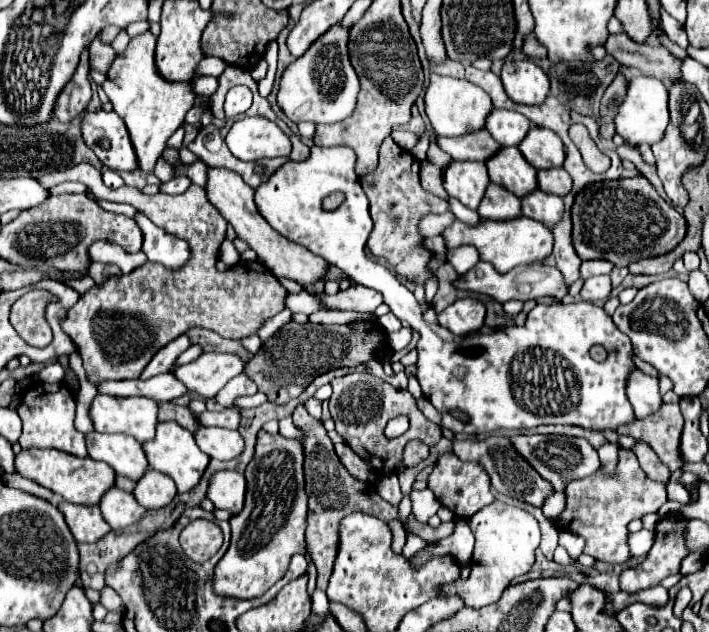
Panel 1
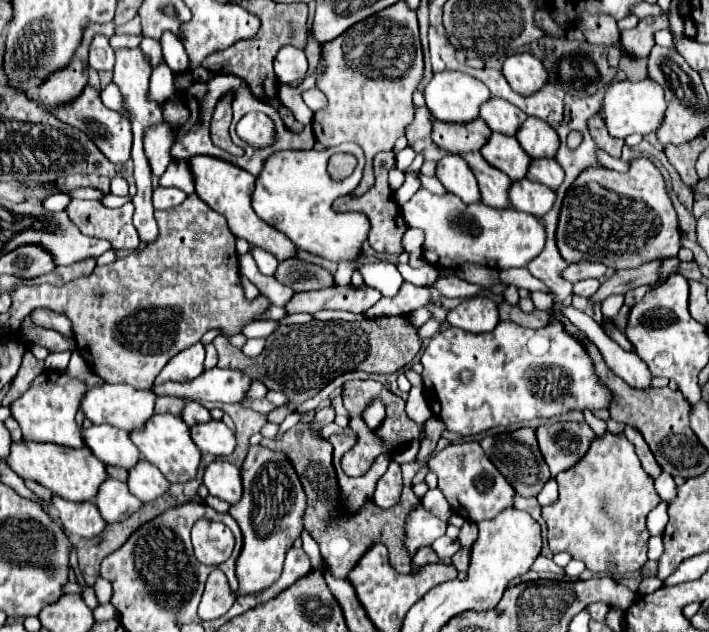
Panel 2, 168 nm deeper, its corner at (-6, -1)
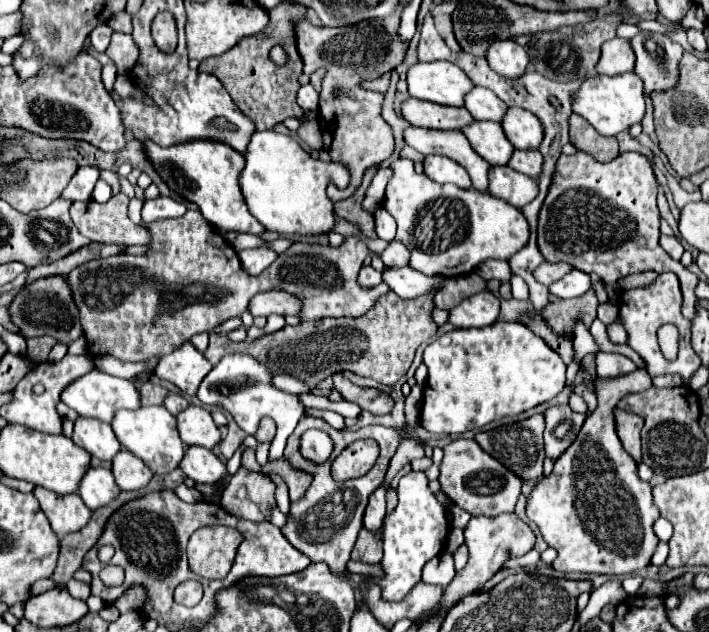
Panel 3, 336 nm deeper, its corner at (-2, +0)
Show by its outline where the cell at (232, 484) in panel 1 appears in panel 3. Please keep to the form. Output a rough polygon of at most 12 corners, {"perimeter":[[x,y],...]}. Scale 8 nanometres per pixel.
{"perimeter":[[188,448],[180,468],[198,484],[216,486],[226,464],[206,448]]}

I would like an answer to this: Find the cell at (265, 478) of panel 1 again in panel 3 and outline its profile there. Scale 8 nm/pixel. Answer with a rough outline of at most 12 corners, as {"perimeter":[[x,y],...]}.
{"perimeter":[[244,466],[220,506],[242,520],[268,522],[276,484]]}

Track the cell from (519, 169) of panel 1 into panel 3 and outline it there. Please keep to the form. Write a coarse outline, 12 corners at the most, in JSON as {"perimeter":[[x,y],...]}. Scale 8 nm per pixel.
{"perimeter":[[474,122],[462,130],[492,166],[514,154],[498,122]]}

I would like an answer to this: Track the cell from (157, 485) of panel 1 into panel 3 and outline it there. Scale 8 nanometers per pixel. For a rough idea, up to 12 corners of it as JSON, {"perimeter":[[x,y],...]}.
{"perimeter":[[132,452],[112,460],[120,490],[140,490],[152,472]]}

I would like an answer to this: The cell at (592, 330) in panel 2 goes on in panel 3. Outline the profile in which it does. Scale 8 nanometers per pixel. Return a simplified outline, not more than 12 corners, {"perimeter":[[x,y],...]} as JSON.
{"perimeter":[[596,354],[600,378],[618,378],[638,366],[622,354]]}

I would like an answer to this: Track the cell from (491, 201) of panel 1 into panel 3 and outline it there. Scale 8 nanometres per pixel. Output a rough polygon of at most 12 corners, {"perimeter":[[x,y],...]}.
{"perimeter":[[408,128],[404,140],[424,156],[462,164],[474,190],[488,192],[490,164],[462,132]]}

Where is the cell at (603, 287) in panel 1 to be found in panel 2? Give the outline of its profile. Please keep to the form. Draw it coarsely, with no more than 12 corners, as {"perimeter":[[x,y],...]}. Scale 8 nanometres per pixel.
{"perimeter":[[598,279],[574,283],[574,295],[590,297],[598,291]]}

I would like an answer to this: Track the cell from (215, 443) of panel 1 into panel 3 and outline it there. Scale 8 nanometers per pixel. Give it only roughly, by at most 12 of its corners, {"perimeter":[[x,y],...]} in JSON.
{"perimeter":[[190,406],[180,412],[178,432],[186,446],[212,450],[220,430],[208,410]]}

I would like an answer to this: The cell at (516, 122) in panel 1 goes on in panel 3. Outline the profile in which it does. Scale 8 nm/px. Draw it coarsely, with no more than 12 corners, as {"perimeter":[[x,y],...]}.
{"perimeter":[[488,88],[464,98],[474,120],[500,122],[508,106]]}

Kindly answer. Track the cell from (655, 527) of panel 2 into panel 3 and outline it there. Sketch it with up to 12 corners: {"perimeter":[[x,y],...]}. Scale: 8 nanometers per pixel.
{"perimeter":[[666,518],[654,522],[654,532],[660,540],[668,542],[672,524]]}

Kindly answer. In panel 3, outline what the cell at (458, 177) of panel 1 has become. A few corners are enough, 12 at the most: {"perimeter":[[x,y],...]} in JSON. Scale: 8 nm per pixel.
{"perimeter":[[426,156],[424,174],[438,184],[472,186],[468,172],[444,156]]}

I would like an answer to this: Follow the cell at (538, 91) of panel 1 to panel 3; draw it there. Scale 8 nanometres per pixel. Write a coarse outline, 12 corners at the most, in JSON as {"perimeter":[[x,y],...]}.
{"perimeter":[[512,40],[496,42],[486,60],[500,76],[526,74],[530,56]]}

